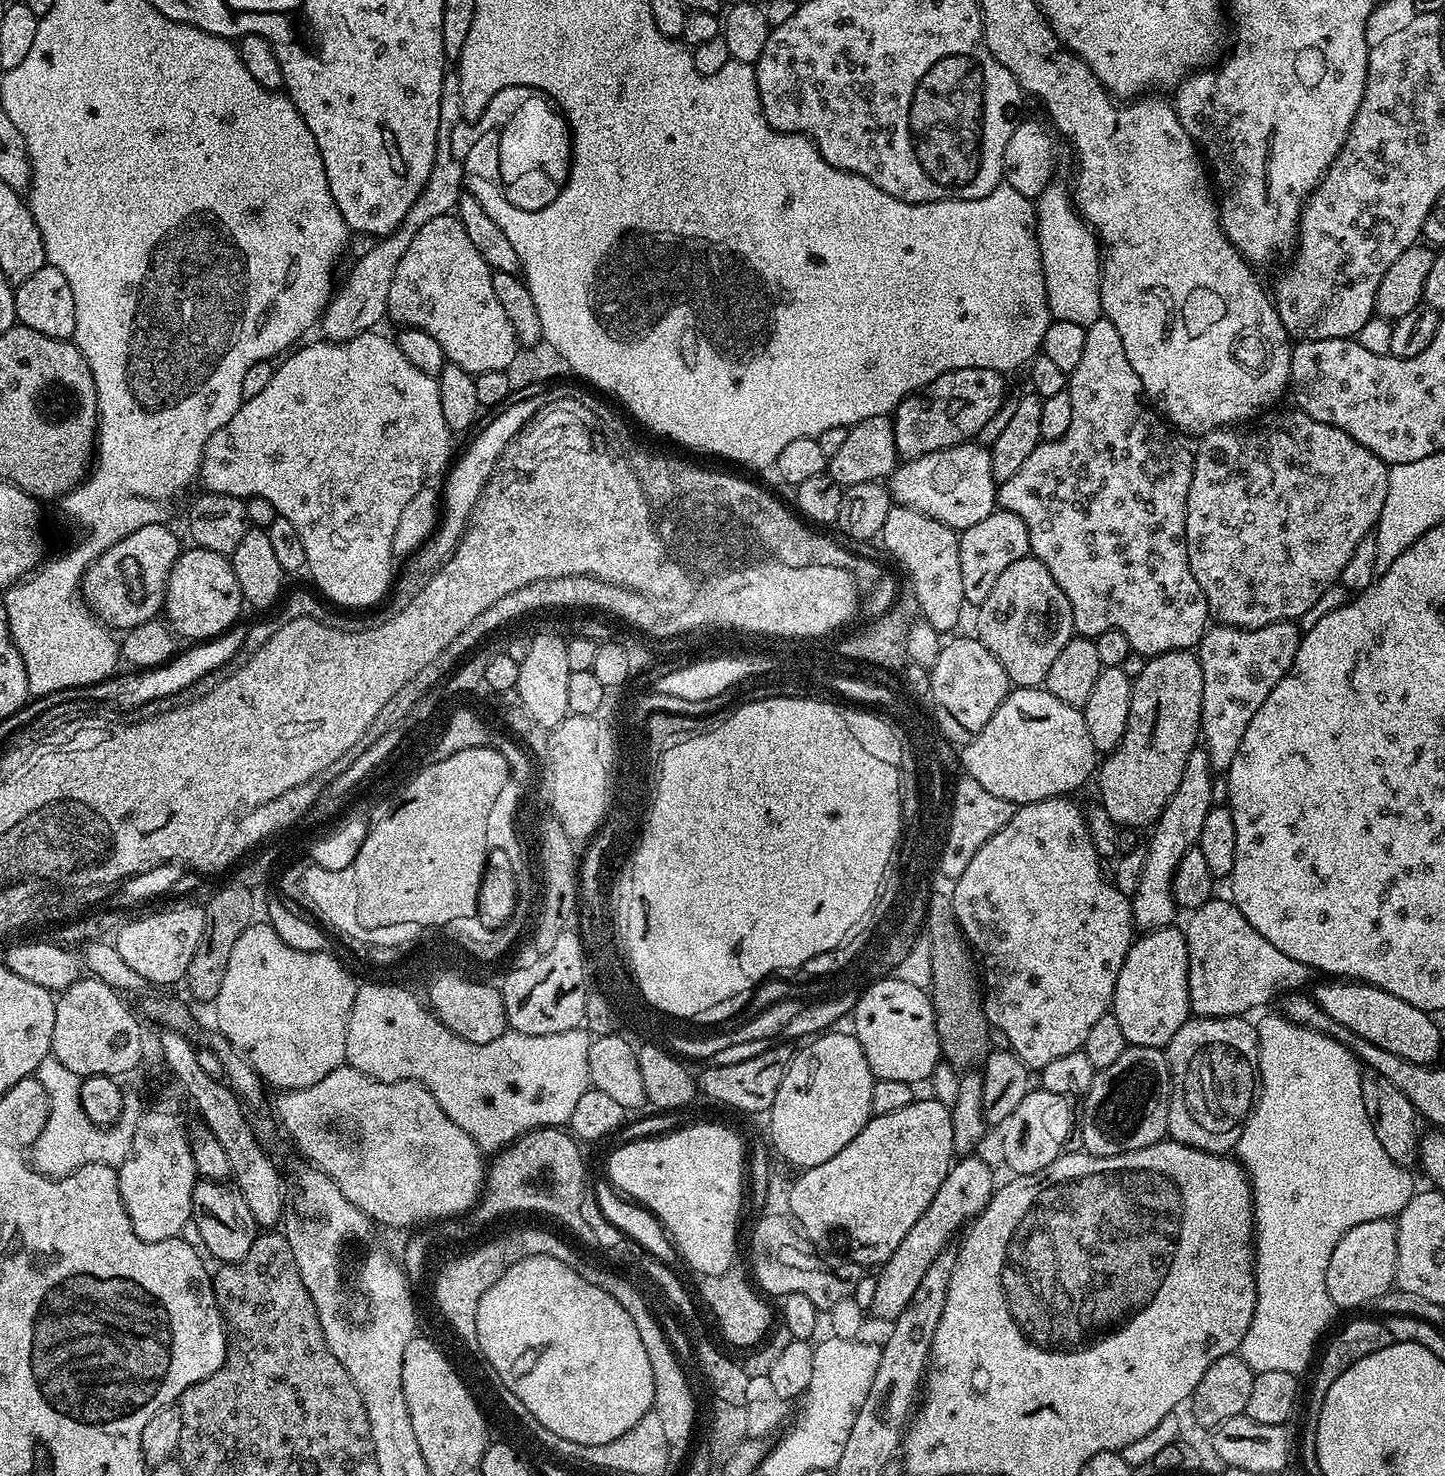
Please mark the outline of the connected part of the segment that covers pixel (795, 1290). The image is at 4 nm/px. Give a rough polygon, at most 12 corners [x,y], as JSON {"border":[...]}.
{"border":[[787,1215],[752,1232],[755,1283],[772,1298],[806,1294],[818,1310],[851,1297],[862,1275],[823,1256]]}

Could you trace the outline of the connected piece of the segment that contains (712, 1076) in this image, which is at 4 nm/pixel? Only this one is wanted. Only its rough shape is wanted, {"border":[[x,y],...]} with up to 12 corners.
{"border":[[773,1043],[738,1065],[706,1067],[698,1088],[740,1112],[767,1113],[793,1058]]}

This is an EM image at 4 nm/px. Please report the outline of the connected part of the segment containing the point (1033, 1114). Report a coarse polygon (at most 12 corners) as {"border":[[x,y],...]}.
{"border":[[1037,1087],[1004,1121],[1004,1164],[1046,1170],[1074,1132],[1073,1101]]}

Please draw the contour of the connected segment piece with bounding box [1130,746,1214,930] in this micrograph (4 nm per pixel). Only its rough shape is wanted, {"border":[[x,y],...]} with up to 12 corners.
{"border":[[1196,747],[1151,825],[1132,901],[1137,929],[1178,915],[1172,879],[1214,807],[1208,753]]}

